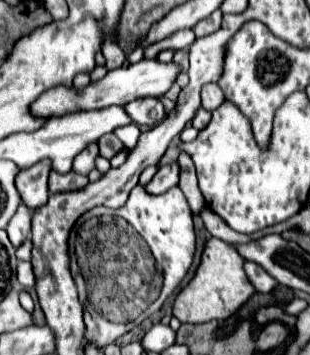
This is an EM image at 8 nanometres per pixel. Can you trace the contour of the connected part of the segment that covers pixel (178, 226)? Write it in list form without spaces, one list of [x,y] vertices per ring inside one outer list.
[[[137,185],[131,191],[127,203],[119,209],[111,209],[111,213],[127,219],[133,225],[133,229],[147,241],[155,257],[155,267],[159,269],[159,273],[163,273],[163,293],[159,295],[159,301],[153,303],[153,313],[155,313],[159,311],[163,301],[173,293],[173,289],[181,283],[181,279],[187,275],[193,263],[195,231],[187,199],[183,197],[179,187],[173,187],[163,195],[149,195],[141,185]]]

